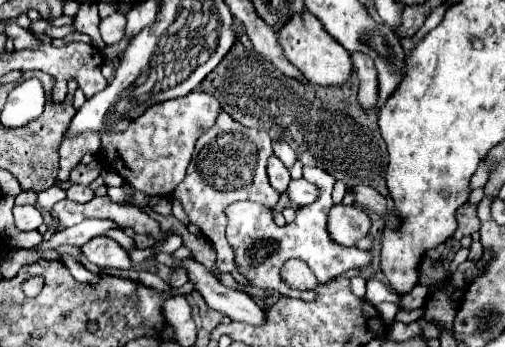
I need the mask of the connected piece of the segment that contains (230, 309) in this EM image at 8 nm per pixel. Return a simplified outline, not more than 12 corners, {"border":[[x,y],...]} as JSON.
{"border":[[158,252],[156,260],[184,266],[210,308],[232,320],[262,326],[258,304],[240,290],[222,286],[194,258],[174,260]]}

